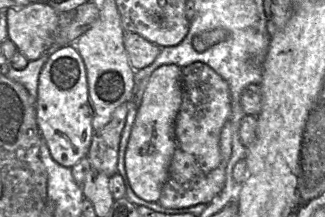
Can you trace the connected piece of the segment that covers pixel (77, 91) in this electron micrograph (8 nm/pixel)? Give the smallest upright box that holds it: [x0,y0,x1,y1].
[36,44,94,168]

